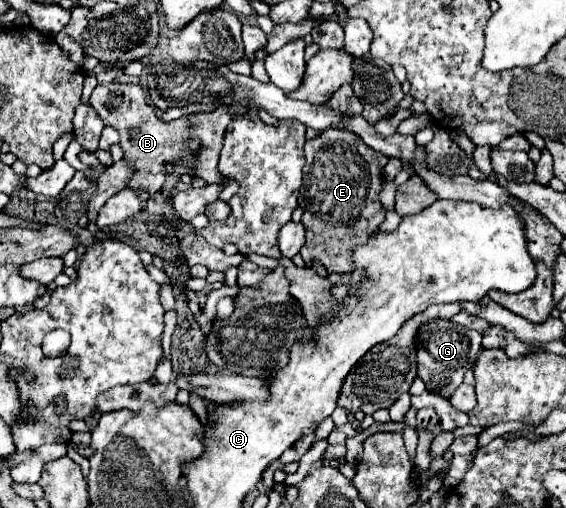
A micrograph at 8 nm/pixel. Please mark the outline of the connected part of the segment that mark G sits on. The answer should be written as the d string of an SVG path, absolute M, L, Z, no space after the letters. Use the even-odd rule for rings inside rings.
M433 319L423 323L417 329L415 337L417 345L417 375L427 383L427 389L433 393L441 393L445 397L455 391L463 383L463 375L469 367L473 367L479 351L481 351L481 333L461 327L449 319Z

